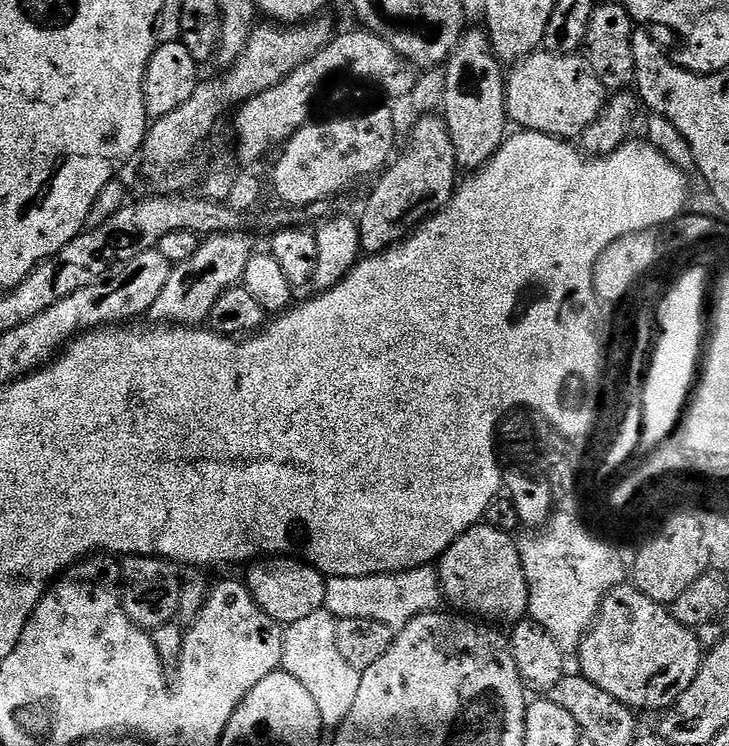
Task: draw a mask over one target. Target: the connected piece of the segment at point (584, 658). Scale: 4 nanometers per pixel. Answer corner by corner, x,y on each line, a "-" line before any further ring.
621,586
606,594
591,632
580,644
578,672
628,709
667,710
700,669
702,651
696,636
693,629
679,624
665,605
655,604
635,586

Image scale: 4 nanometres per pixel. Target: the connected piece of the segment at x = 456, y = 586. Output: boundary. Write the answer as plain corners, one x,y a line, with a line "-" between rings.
481,522
466,530
444,551
438,571
443,599
449,600
457,613
492,626
515,626
528,616
528,587
520,549
502,529

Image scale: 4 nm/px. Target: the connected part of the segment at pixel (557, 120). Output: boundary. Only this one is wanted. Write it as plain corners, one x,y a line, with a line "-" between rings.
537,50
525,60
521,60
507,73
504,85
504,109
508,111
509,121
517,129
526,132
541,132
554,136
558,140
575,141
602,114
604,105
608,103
609,89
598,82
598,78
588,66
583,55
559,56
553,52

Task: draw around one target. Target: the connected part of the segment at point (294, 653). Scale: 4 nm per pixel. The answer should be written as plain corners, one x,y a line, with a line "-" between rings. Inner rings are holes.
318,611
310,614
310,618
302,618
302,622
294,622
283,629
282,658
280,668
289,672
306,688
310,698
314,698
314,706
318,706
320,723
325,729
339,729
350,714
350,706
354,706
354,698
358,698
360,673
342,658
338,651
336,637
336,617
329,612

